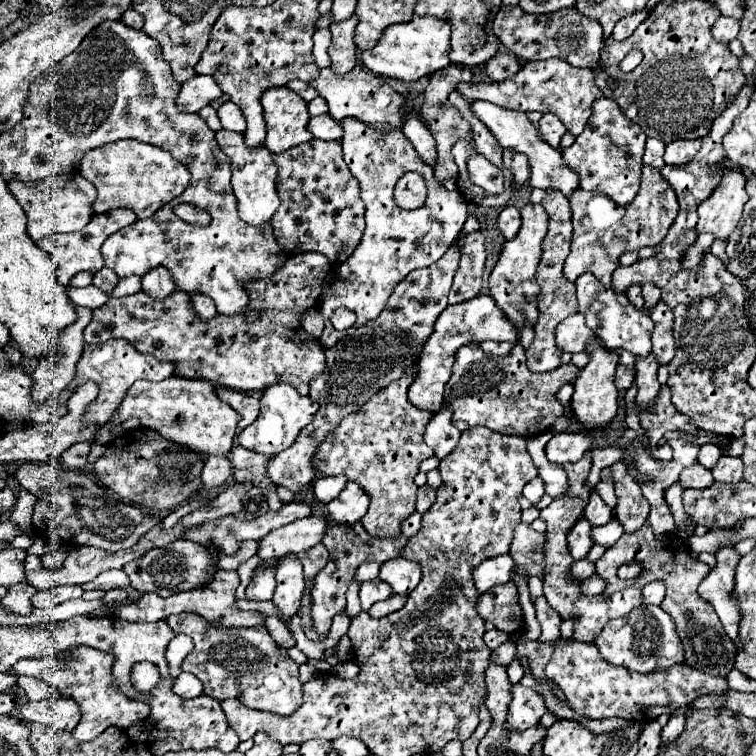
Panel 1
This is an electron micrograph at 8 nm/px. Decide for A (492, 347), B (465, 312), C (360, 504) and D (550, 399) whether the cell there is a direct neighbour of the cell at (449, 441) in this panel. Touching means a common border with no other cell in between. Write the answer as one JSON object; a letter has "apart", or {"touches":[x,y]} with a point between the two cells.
{"A":"apart","B":{"touches":[438,408]},"C":"apart","D":{"touches":[452,416]}}

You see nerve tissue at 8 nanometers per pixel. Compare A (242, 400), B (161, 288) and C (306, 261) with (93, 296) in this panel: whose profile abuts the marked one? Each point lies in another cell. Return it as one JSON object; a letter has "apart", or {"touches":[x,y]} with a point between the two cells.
{"A":"apart","B":"apart","C":{"touches":[101,305]}}

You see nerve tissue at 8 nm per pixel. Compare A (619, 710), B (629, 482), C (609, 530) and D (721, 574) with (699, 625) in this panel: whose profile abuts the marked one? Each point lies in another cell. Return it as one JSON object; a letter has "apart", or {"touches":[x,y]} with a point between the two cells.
{"A":{"touches":[703,672]},"B":{"touches":[636,528]},"C":{"touches":[617,539]},"D":{"touches":[715,610]}}

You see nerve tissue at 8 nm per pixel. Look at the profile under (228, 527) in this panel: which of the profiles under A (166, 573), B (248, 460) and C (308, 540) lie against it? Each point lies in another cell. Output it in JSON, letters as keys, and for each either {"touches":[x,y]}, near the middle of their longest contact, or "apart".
{"A":{"touches":[194,541]},"B":{"touches":[276,510]},"C":{"touches":[283,525]}}

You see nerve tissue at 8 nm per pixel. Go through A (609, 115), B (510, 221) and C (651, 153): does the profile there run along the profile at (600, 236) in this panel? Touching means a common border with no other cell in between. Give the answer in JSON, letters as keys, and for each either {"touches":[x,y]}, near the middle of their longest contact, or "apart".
{"A":{"touches":[638,188]},"B":"apart","C":{"touches":[651,166]}}

